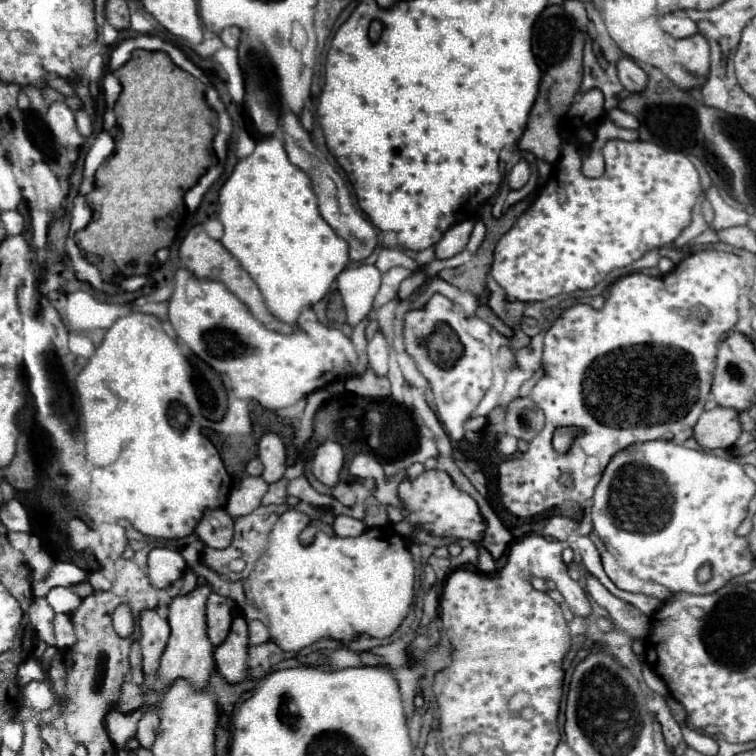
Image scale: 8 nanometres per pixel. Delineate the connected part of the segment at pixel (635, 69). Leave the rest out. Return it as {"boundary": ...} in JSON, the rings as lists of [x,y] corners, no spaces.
{"boundary":[[[622,56],[618,62],[618,78],[628,92],[642,92],[648,80],[646,72],[638,64],[634,64],[628,56]]]}

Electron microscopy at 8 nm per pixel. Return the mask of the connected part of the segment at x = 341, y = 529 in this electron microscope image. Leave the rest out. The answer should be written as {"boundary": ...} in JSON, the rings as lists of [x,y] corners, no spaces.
{"boundary":[[[336,516],[336,520],[334,520],[336,536],[360,536],[366,530],[368,530],[368,526],[362,520],[356,520],[350,516]]]}

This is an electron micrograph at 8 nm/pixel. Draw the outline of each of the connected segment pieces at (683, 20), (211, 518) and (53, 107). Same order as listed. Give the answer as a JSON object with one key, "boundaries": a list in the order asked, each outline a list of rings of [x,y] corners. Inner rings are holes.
{"boundaries":[[[[666,14],[666,16],[662,16],[660,26],[672,38],[690,38],[692,34],[698,32],[696,24],[686,14]]],[[[224,508],[206,510],[194,532],[208,548],[228,548],[234,534],[234,520]]],[[[54,102],[48,108],[46,114],[46,124],[52,130],[56,142],[64,148],[72,148],[78,150],[80,148],[80,140],[84,140],[74,124],[74,112],[64,104],[64,102]]]]}

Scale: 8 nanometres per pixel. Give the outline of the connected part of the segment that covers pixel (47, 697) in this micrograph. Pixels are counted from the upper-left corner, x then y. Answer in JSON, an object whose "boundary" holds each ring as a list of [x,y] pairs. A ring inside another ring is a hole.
{"boundary":[[[30,682],[30,684],[26,684],[26,686],[22,688],[22,692],[24,692],[26,702],[28,702],[34,710],[38,710],[38,712],[48,710],[48,708],[56,702],[56,698],[54,698],[48,682]]]}

